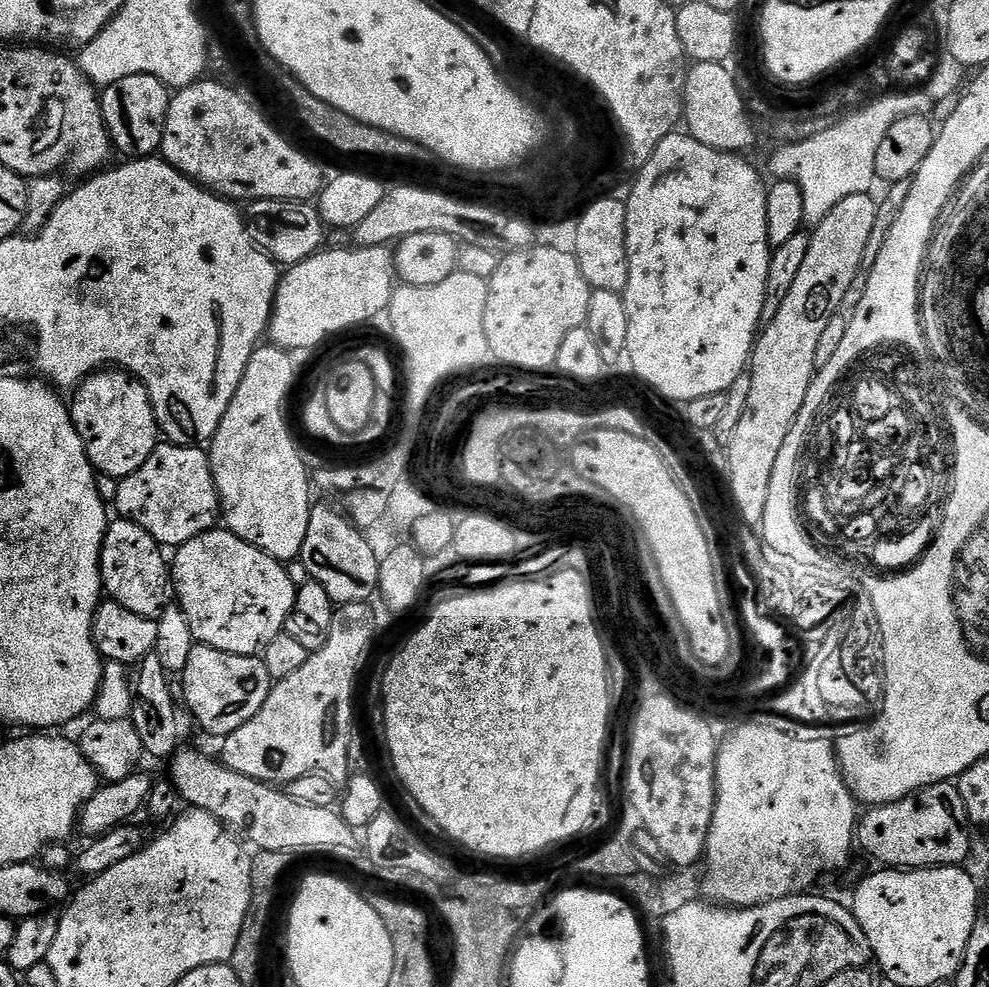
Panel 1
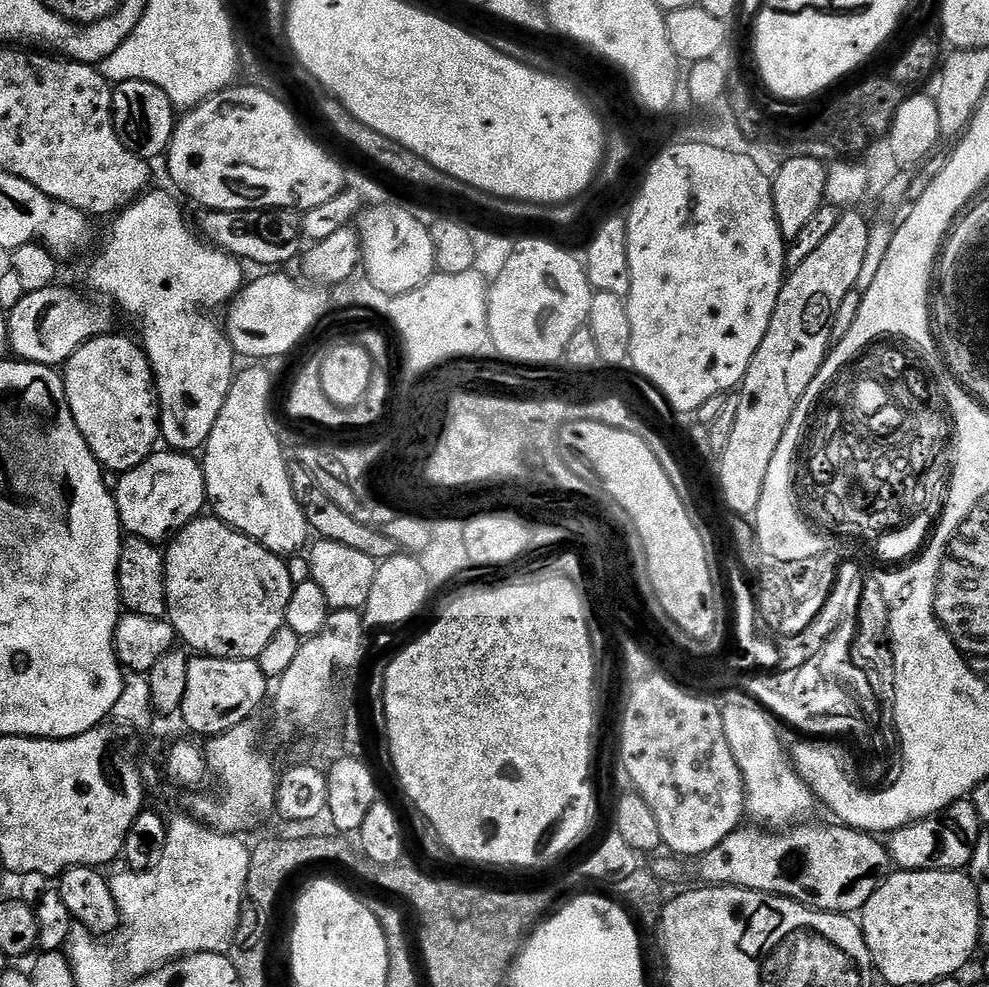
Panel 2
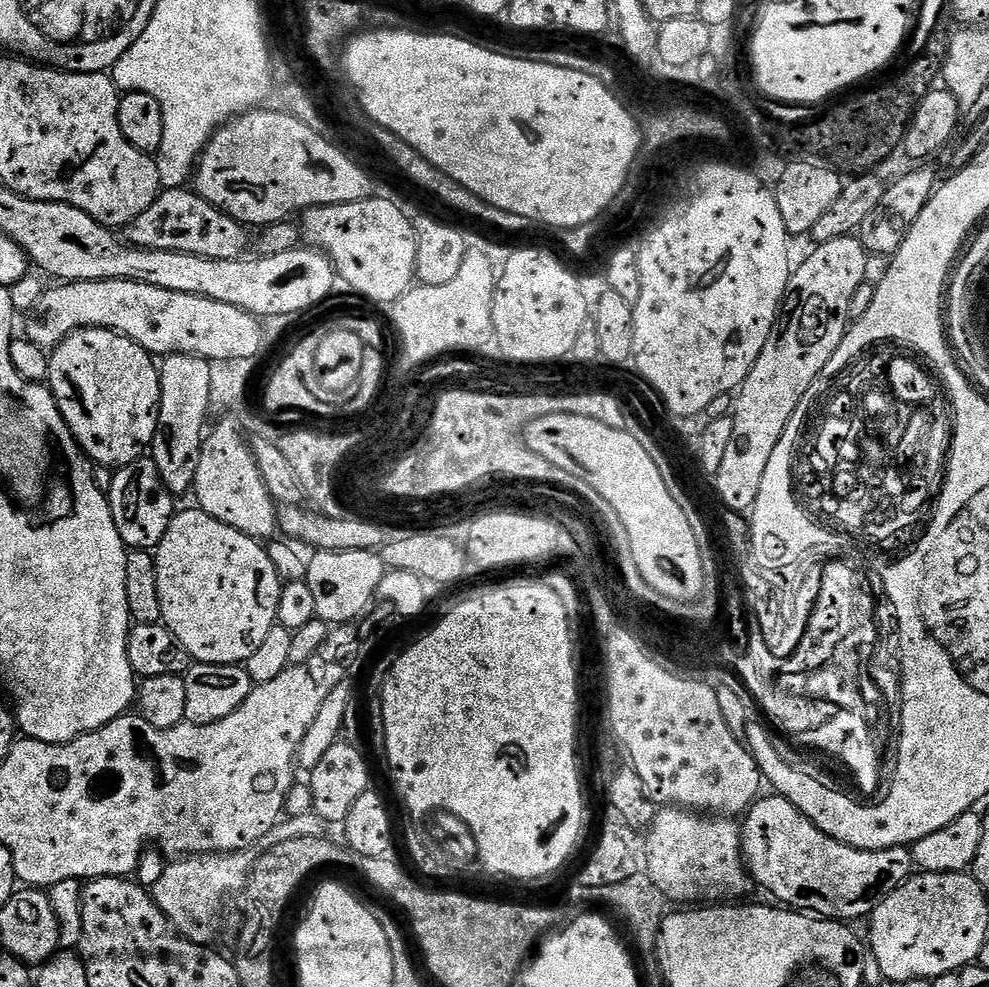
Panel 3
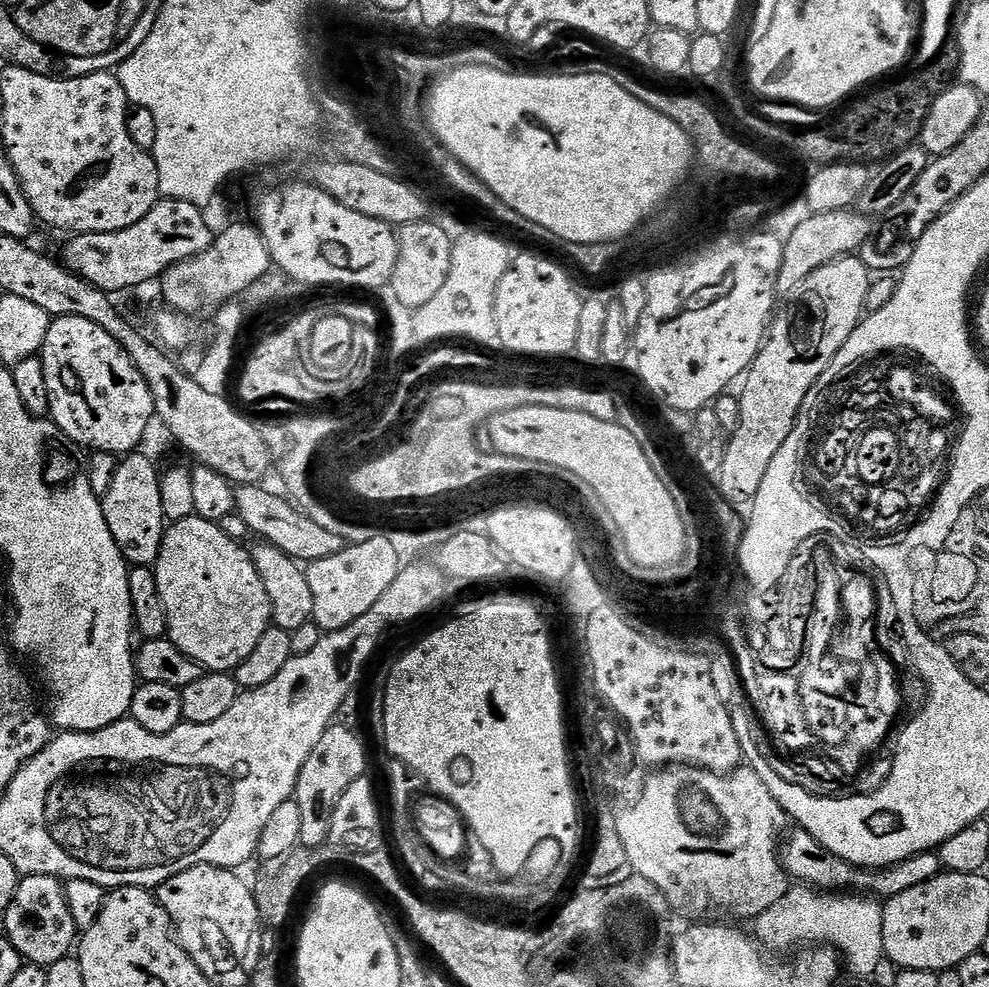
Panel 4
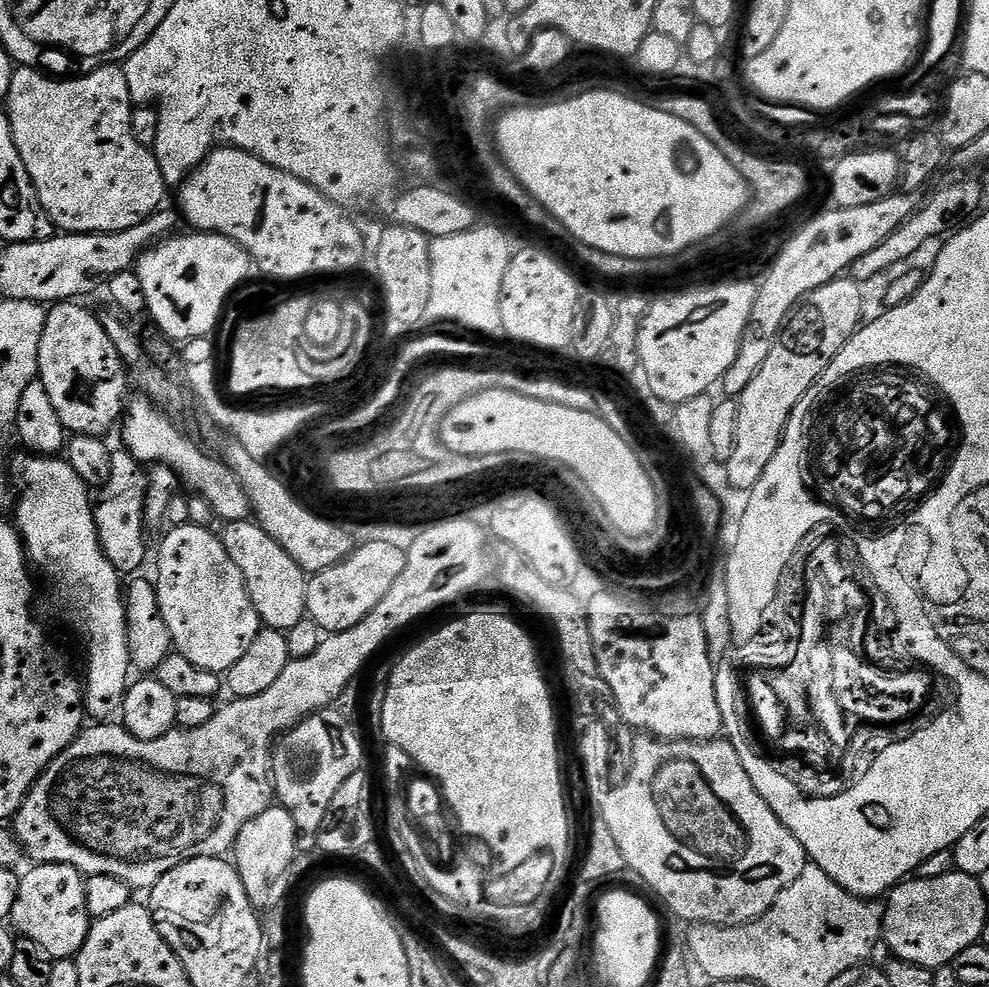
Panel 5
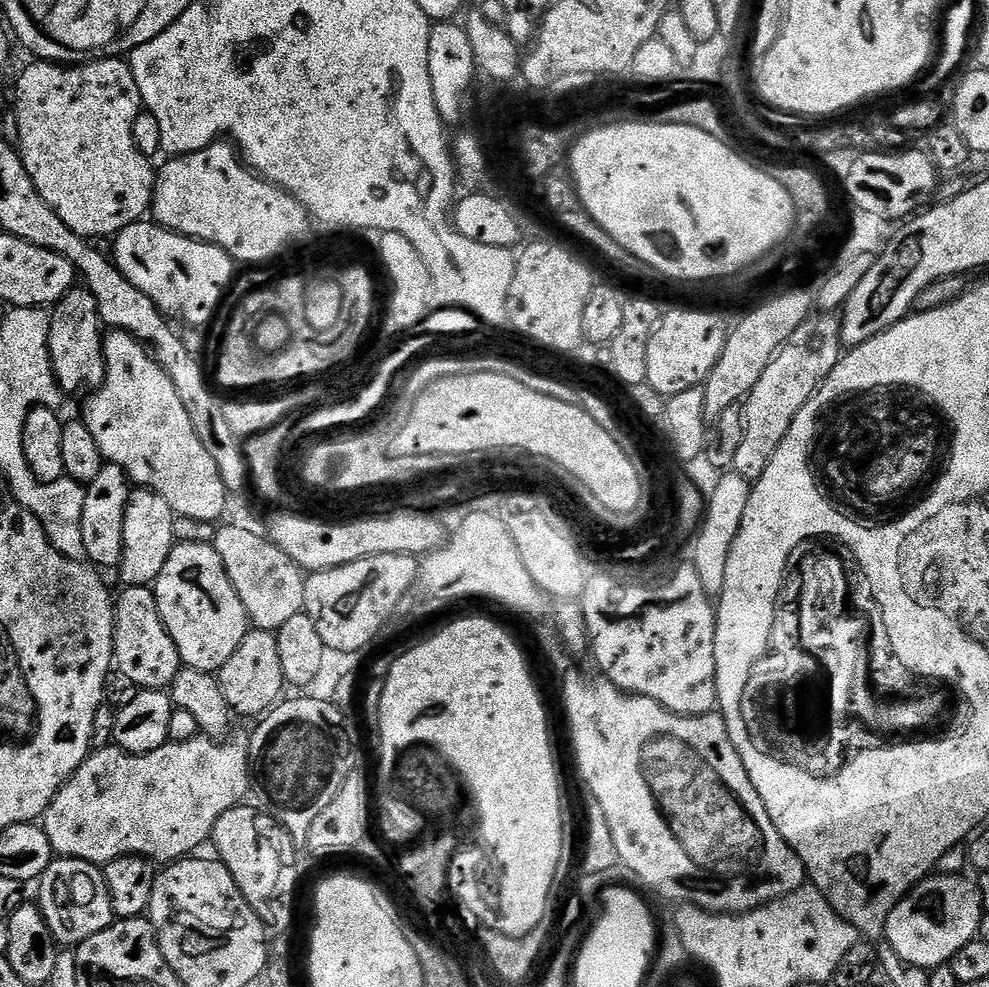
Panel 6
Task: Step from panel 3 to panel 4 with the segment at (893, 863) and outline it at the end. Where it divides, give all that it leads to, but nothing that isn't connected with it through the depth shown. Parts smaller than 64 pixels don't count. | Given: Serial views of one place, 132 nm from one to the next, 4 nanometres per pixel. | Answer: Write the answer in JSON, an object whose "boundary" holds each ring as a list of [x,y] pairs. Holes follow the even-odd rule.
{"boundary":[[[793,832],[789,840],[787,837],[783,841],[782,863],[789,877],[804,886],[819,886],[824,890],[855,890],[876,898],[891,898],[912,889],[913,886],[922,886],[922,882],[930,882],[930,878],[939,876],[942,871],[939,855],[935,851],[919,852],[916,856],[879,870],[856,868],[842,858],[830,854],[830,850],[823,848],[808,832]]]}

